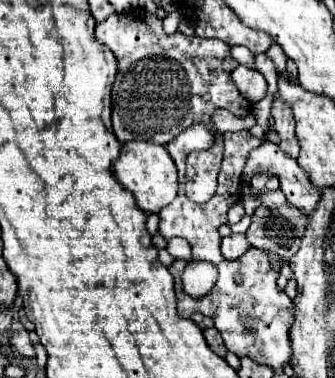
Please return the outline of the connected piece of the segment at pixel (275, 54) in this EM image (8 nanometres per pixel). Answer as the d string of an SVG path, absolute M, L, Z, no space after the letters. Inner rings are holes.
M273 43L267 50L266 54L272 59L274 63L276 63L276 70L279 73L283 73L282 75L285 76L291 83L298 83L297 80L294 81L288 77L288 72L286 70L286 62L288 58L278 44Z

